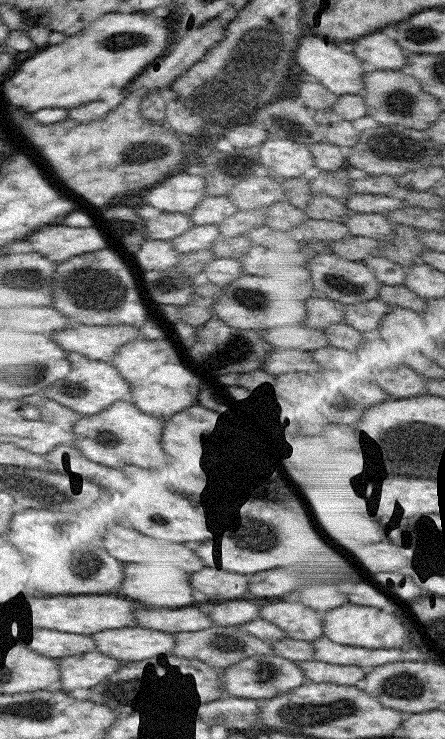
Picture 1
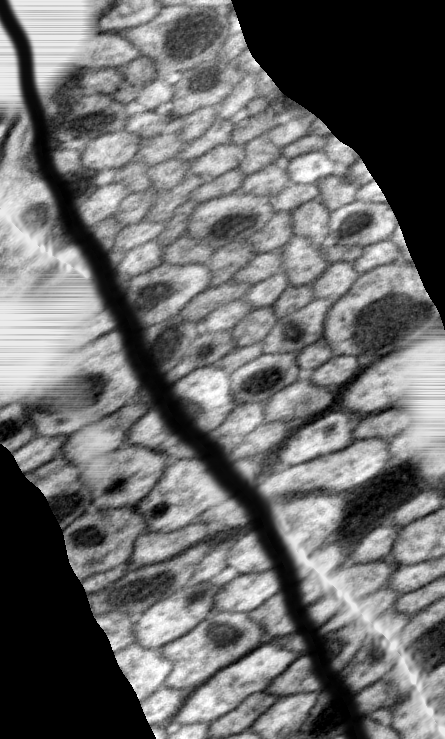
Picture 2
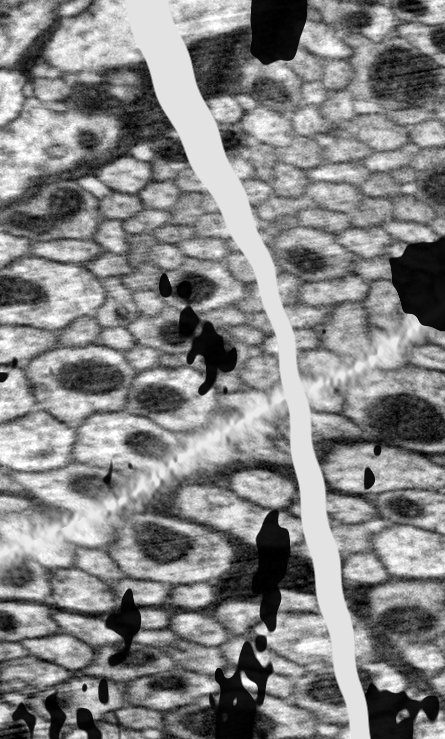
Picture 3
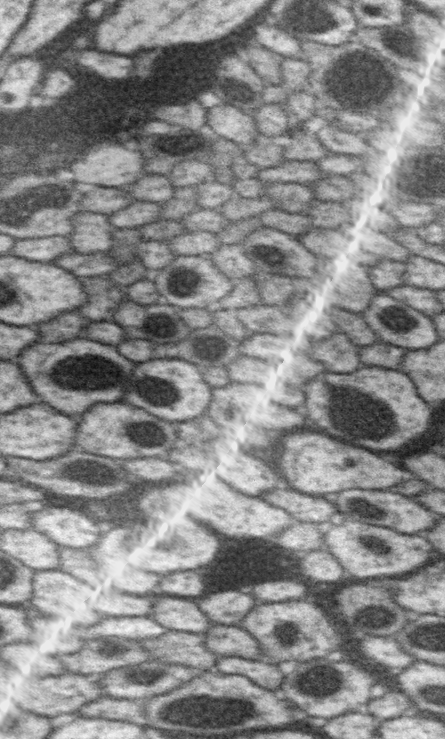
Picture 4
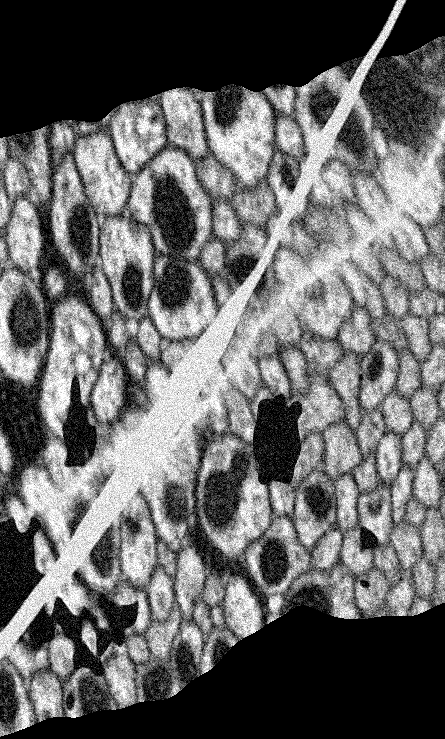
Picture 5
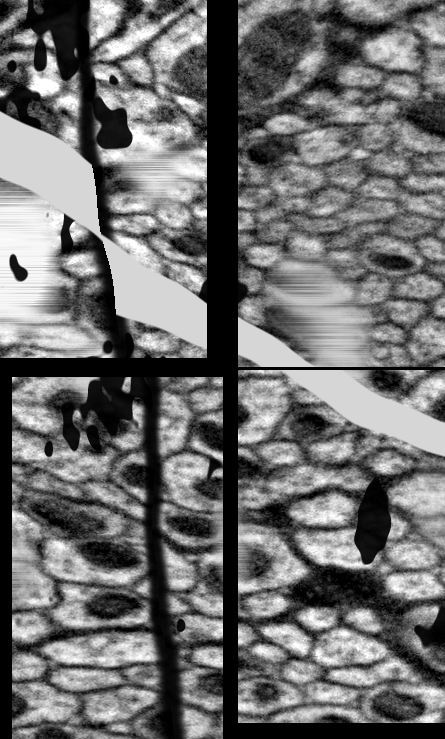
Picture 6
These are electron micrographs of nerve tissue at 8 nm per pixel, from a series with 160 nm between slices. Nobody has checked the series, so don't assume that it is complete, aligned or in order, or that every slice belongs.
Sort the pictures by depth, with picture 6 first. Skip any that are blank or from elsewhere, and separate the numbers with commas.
6, 1, 2, 3, 4, 5

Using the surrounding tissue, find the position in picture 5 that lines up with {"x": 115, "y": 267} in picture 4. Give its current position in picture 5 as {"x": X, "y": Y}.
{"x": 304, "y": 252}

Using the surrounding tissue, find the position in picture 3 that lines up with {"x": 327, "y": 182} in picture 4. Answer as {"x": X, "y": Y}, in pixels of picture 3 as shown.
{"x": 343, "y": 173}

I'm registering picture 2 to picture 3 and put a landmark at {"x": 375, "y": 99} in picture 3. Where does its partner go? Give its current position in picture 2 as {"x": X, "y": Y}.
{"x": 162, "y": 73}

